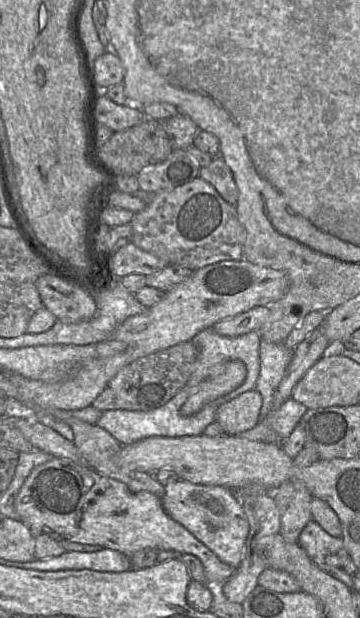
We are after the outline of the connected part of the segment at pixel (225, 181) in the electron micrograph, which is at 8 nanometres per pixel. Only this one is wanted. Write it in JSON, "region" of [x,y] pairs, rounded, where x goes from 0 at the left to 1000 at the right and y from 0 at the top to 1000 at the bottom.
{"region":[[[614,252],[592,254],[578,269],[556,272],[553,286],[586,298],[628,327],[656,333],[661,304],[644,277]]]}

